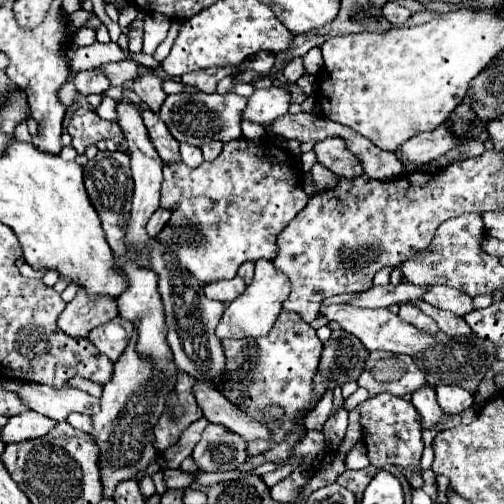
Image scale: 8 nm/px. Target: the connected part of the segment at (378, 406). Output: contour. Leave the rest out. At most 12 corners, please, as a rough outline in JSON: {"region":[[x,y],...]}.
{"region":[[392,393],[358,411],[370,465],[422,487],[420,415]]}

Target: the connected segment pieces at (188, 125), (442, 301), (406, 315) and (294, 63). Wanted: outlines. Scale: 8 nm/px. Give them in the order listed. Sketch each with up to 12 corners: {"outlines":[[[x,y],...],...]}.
{"outlines":[[[168,95],[160,119],[176,141],[242,135],[246,97]],[[434,285],[422,299],[458,317],[476,309],[470,295]],[[414,301],[400,303],[398,317],[416,329],[436,335],[432,317],[424,315]],[[295,57],[283,71],[290,83],[296,83],[305,69],[301,57]]]}

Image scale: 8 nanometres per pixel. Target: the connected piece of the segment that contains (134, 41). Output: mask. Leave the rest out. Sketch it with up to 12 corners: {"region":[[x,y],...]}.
{"region":[[130,29],[128,51],[142,51],[142,29]]}

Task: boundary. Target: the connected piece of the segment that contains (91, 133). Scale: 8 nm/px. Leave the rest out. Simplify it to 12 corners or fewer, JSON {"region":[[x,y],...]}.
{"region":[[76,109],[68,127],[72,147],[84,153],[88,145],[112,139],[122,131],[92,109]]}

